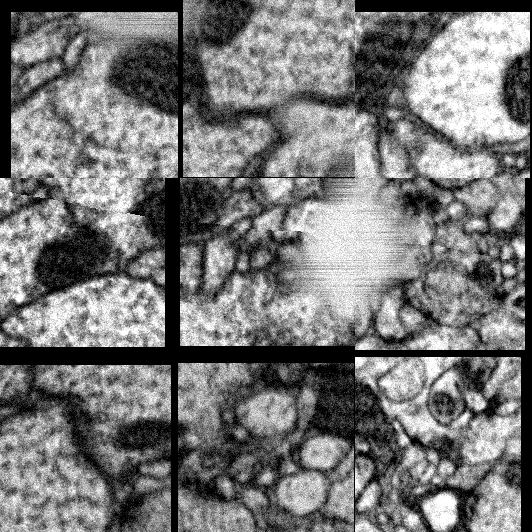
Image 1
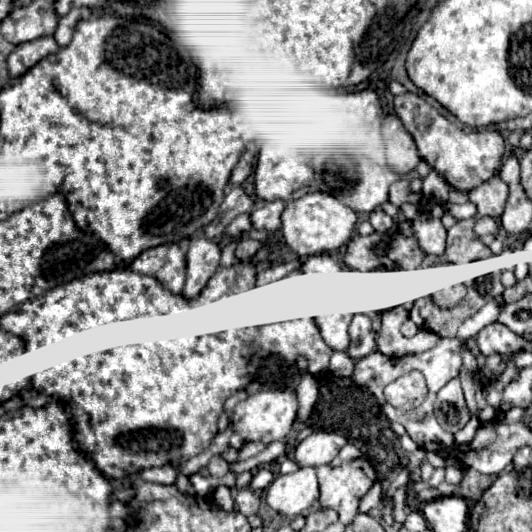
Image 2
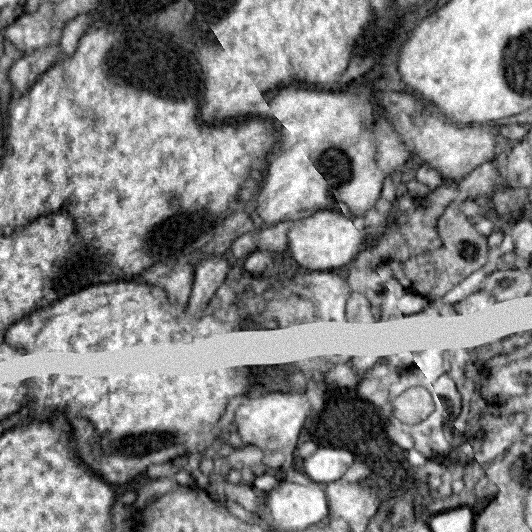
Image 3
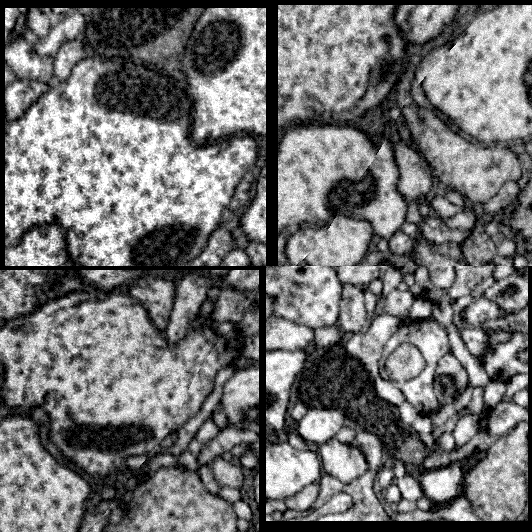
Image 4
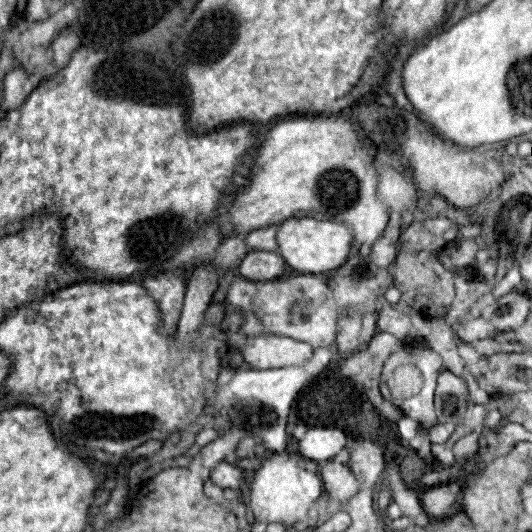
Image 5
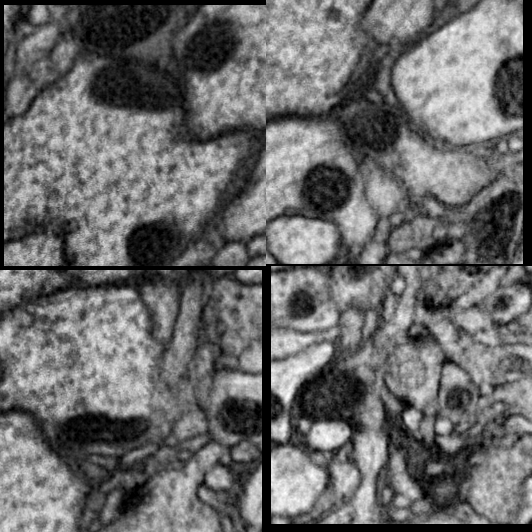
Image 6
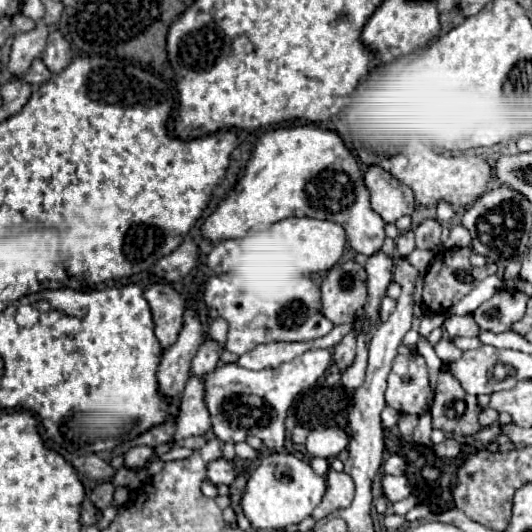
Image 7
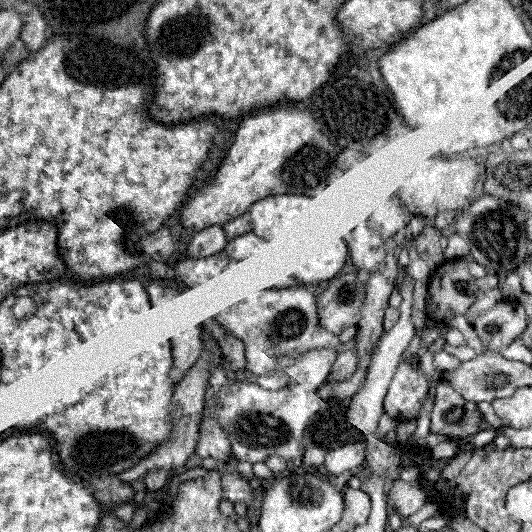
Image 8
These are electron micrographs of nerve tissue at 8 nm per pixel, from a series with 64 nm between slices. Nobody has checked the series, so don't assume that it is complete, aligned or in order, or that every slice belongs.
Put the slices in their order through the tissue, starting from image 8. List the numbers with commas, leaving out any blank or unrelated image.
8, 7, 6, 5, 4, 3, 2, 1

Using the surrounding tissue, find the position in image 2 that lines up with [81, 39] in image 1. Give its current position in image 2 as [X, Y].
[75, 14]

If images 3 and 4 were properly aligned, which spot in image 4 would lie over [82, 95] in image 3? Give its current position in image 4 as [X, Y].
[78, 115]

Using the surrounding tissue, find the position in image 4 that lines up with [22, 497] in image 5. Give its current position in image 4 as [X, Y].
[10, 508]

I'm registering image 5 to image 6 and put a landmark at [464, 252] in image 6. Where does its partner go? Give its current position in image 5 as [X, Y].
[473, 254]

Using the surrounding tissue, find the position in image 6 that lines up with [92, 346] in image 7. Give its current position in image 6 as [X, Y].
[87, 350]

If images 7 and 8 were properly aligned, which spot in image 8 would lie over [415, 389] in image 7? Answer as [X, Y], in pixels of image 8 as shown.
[414, 396]

